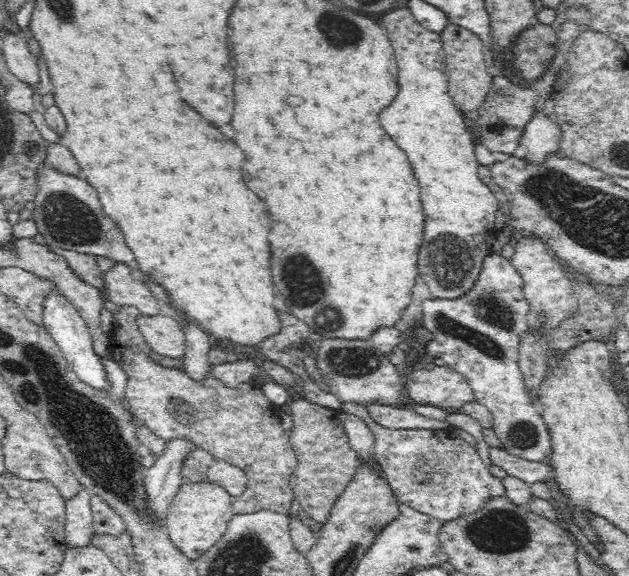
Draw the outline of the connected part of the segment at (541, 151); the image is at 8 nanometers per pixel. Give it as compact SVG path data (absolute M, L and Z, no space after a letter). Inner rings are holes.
M540 110L531 111L530 119L522 128L519 146L526 148L522 161L528 164L542 164L560 148L562 131L554 117L546 117Z

